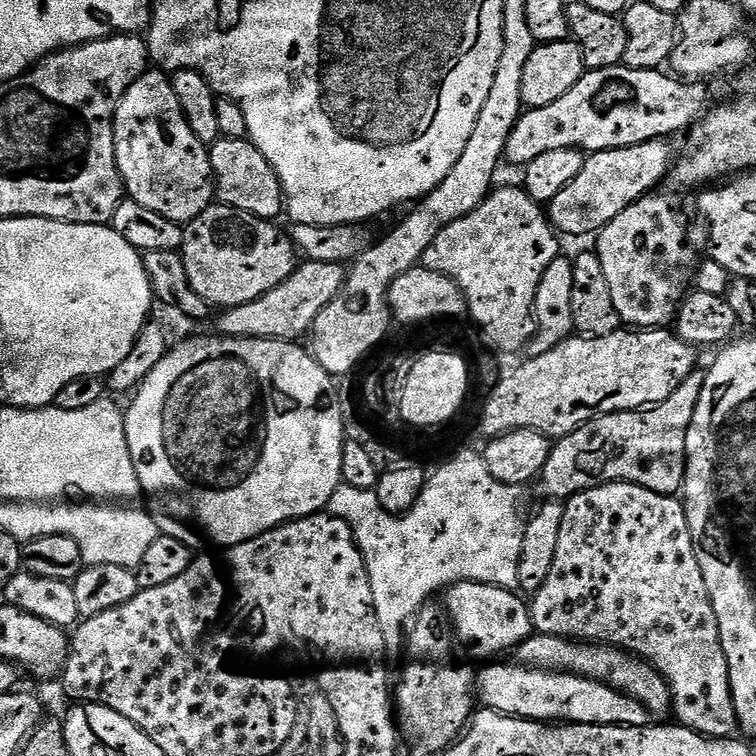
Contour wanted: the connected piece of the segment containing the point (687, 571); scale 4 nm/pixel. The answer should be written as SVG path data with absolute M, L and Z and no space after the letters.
M623 482L597 484L594 488L578 493L577 496L569 496L564 504L558 546L554 549L554 566L545 584L542 585L542 590L538 590L531 597L530 607L533 629L541 636L562 636L565 640L573 642L599 642L601 645L619 648L641 660L651 662L656 671L668 682L668 691L672 694L672 712L683 727L709 738L728 738L737 731L728 663L726 654L722 650L722 638L718 634L718 618L714 618L714 606L706 590L706 578L702 578L702 566L698 566L698 554L694 546L694 538L690 534L690 522L686 522L686 510L676 496L663 496L637 484Z

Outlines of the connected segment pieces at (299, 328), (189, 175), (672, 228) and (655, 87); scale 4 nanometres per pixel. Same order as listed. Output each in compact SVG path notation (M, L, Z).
M304 260L297 263L294 274L282 282L282 286L274 286L262 298L254 298L254 302L246 302L242 306L225 308L219 313L215 331L221 336L237 336L238 338L254 338L255 340L290 340L300 342L311 333L314 322L326 306L342 290L346 268L334 262L314 262Z
M149 70L138 77L130 86L130 90L126 90L120 105L116 107L116 120L112 125L114 126L116 165L120 171L120 178L124 182L124 191L134 202L142 202L142 206L147 206L149 210L162 214L162 218L170 218L174 223L185 226L194 218L198 218L198 214L202 214L202 210L206 210L213 204L216 194L216 181L212 178L212 163L208 157L209 149L202 142L198 142L198 138L194 138L194 130L190 130L190 126L182 114L182 106L178 106L178 98L174 98L171 79L163 71Z
M660 195L643 196L622 210L594 240L595 254L602 262L610 294L614 297L614 308L621 321L636 330L671 325L698 271L696 252L688 245L688 232L681 213L670 210L674 203L671 197Z
M615 64L609 68L593 68L585 71L582 78L578 78L578 82L574 82L574 86L570 86L570 90L566 90L566 94L562 94L562 98L558 98L555 102L550 102L550 106L538 106L537 108L528 108L521 112L518 122L514 126L514 130L510 130L510 138L506 142L506 150L504 151L504 160L507 163L520 164L519 166L527 166L530 162L534 162L534 158L538 158L538 154L546 154L546 150L566 150L567 148L578 148L585 153L591 154L601 152L602 150L614 150L615 148L625 148L626 146L638 146L642 142L650 142L651 140L662 140L672 138L675 132L689 129L709 108L713 107L714 101L720 102L725 99L724 92L720 88L707 88L704 82L689 82L684 78L677 78L675 75L669 74L667 71L651 68L650 70L634 70L622 64Z

